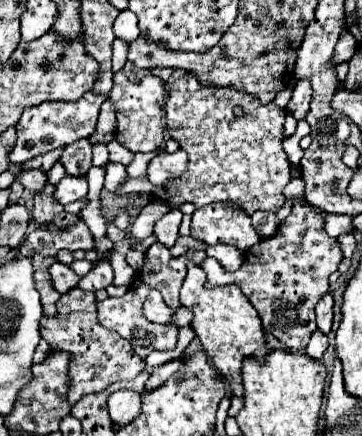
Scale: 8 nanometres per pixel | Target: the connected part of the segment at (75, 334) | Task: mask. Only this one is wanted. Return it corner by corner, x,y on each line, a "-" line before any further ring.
74,289
60,297
60,301
56,305
58,307
56,317
52,317
52,319
42,317
42,321
40,321
40,333
48,341
50,349
64,351
70,355
70,367
68,367
70,387
66,393
66,399
70,405
74,405
88,393
106,389
114,381
134,379
146,367
146,361
134,353
132,345
126,339
122,339
118,333
114,333
110,329
104,329
98,323
96,305
98,305
98,301
96,301
94,293

